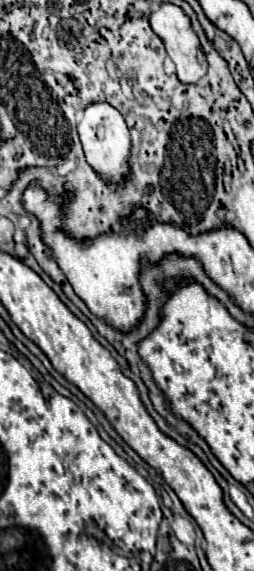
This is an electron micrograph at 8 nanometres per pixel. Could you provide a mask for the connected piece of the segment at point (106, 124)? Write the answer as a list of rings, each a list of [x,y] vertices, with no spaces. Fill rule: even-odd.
[[[106,101],[90,103],[84,109],[84,119],[78,123],[78,135],[88,163],[110,183],[122,183],[124,177],[128,175],[128,153],[130,153],[130,135],[122,113]]]

